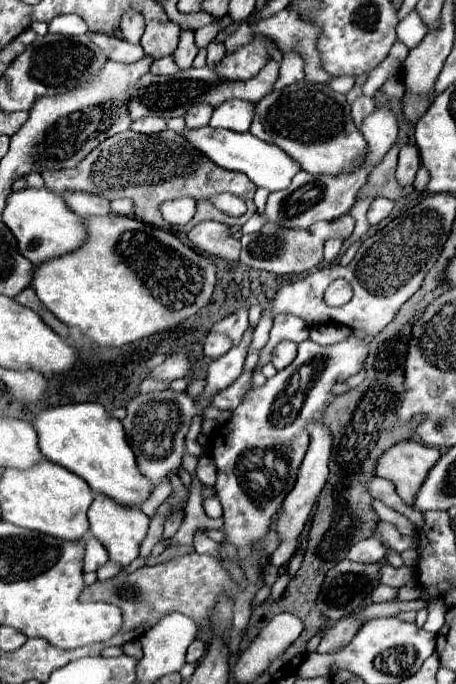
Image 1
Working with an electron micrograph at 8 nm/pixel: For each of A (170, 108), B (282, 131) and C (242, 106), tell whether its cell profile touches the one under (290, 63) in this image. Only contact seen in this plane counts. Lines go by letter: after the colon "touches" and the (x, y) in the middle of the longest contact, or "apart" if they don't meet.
A: touches (277, 77)
B: touches (288, 85)
C: apart

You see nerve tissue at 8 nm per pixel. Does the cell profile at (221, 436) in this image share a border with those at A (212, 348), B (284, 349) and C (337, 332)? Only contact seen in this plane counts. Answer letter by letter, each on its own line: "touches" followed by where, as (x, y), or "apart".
A: apart
B: touches (292, 360)
C: touches (327, 345)

